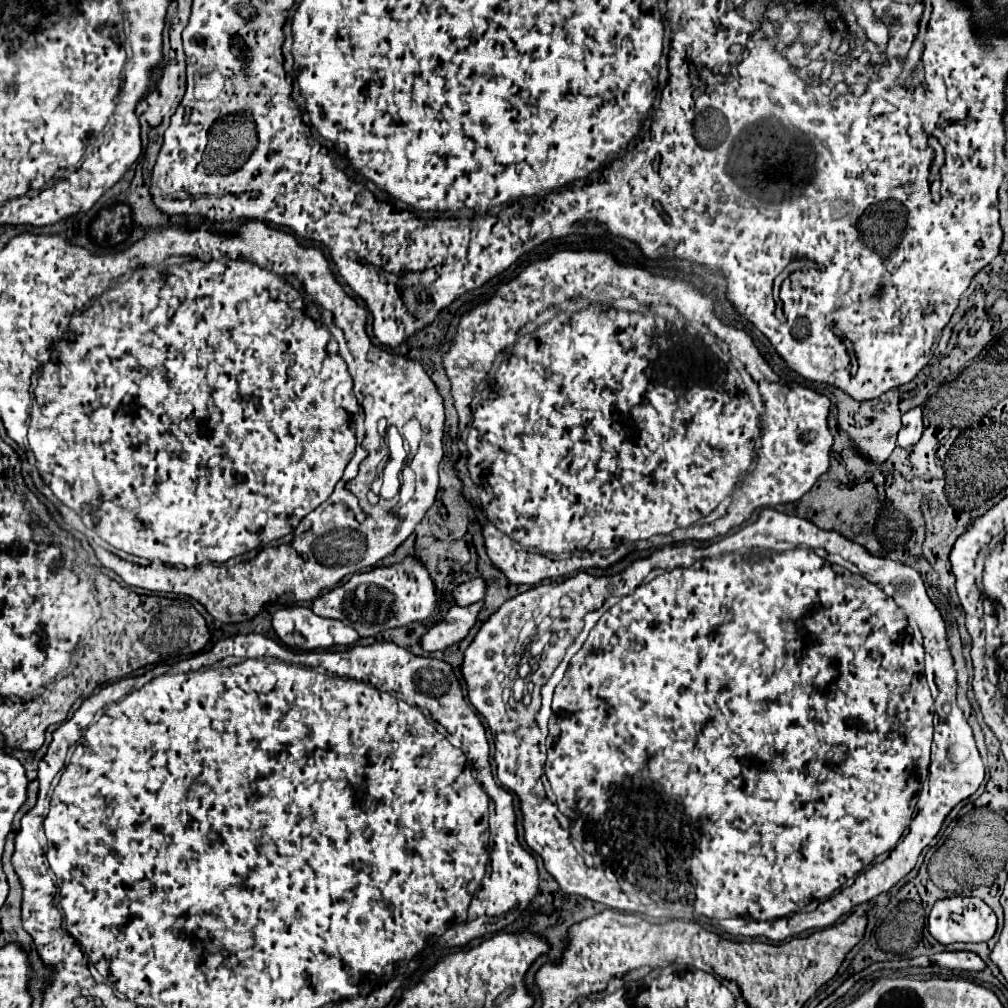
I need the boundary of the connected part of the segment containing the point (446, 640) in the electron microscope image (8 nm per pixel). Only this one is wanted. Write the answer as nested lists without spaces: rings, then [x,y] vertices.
[[[476,602],[468,608],[460,608],[460,606],[452,606],[444,620],[434,624],[422,638],[420,638],[420,646],[426,652],[436,652],[436,650],[446,650],[450,646],[454,646],[456,642],[460,642],[462,638],[466,638],[468,630],[474,626],[478,612],[482,608],[482,602]]]

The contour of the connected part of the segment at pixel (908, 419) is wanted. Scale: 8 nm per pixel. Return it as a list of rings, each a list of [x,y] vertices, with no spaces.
[[[912,408],[902,416],[902,428],[898,432],[898,446],[910,448],[918,444],[920,436],[922,436],[922,410]]]

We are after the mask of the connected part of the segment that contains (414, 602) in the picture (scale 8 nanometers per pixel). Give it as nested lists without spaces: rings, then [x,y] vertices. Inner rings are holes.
[[[407,556],[403,562],[391,567],[376,566],[372,572],[360,572],[346,584],[322,594],[322,598],[312,602],[314,612],[342,620],[362,638],[406,626],[410,622],[422,622],[434,612],[434,606],[434,584],[425,566],[413,556]]]

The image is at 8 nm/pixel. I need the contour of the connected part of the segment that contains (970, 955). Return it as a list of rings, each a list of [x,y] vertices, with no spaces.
[[[956,950],[956,952],[940,952],[934,954],[932,962],[936,962],[942,968],[952,968],[952,970],[968,970],[968,972],[980,972],[986,968],[982,958],[976,952],[968,950]]]

